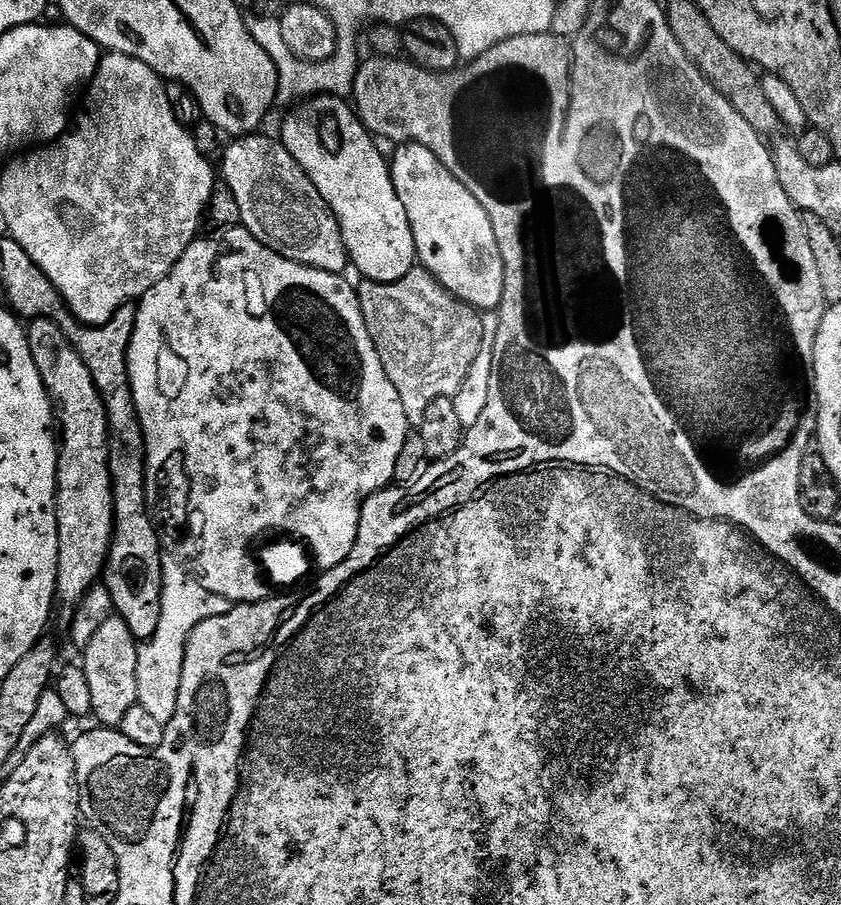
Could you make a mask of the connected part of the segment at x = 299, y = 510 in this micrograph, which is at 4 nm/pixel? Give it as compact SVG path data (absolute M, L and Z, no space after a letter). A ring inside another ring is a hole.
M243 226L225 227L216 233L218 233L217 236L212 236L209 240L203 240L203 238L193 240L186 250L186 254L182 254L182 258L178 258L174 270L170 270L170 274L166 274L166 278L162 278L162 282L158 282L146 295L140 297L136 309L134 334L128 347L128 377L132 387L132 401L138 410L138 418L144 435L146 460L150 465L144 469L144 485L146 488L156 488L156 484L160 484L160 488L156 488L156 492L164 492L164 504L168 504L168 516L176 516L176 512L180 512L180 516L184 516L184 508L188 508L188 524L192 524L190 530L192 536L188 536L188 544L184 544L184 568L198 583L206 586L206 590L210 590L210 594L222 594L222 598L241 604L256 604L259 600L271 600L273 595L278 593L280 580L284 580L284 576L296 576L296 580L300 580L300 576L304 576L304 572L308 572L308 568L328 568L328 564L340 564L340 556L344 556L344 552L355 553L357 551L356 539L358 538L358 526L360 525L360 507L375 492L379 492L380 489L389 487L393 483L394 466L398 466L398 454L402 454L402 446L408 440L410 425L406 414L402 410L398 390L394 390L394 384L390 382L390 378L378 358L374 342L366 330L366 322L360 309L360 298L357 289L355 287L351 288L344 281L345 277L343 275L334 272L323 272L298 262L290 262L286 258L274 254L274 250L262 246L262 242L254 239ZM168 456L176 456L176 460L184 460L184 470L180 472L160 472L160 476L156 476L156 471L153 468L161 468L168 460ZM292 560L296 560L296 568L288 568L288 564L292 564Z

